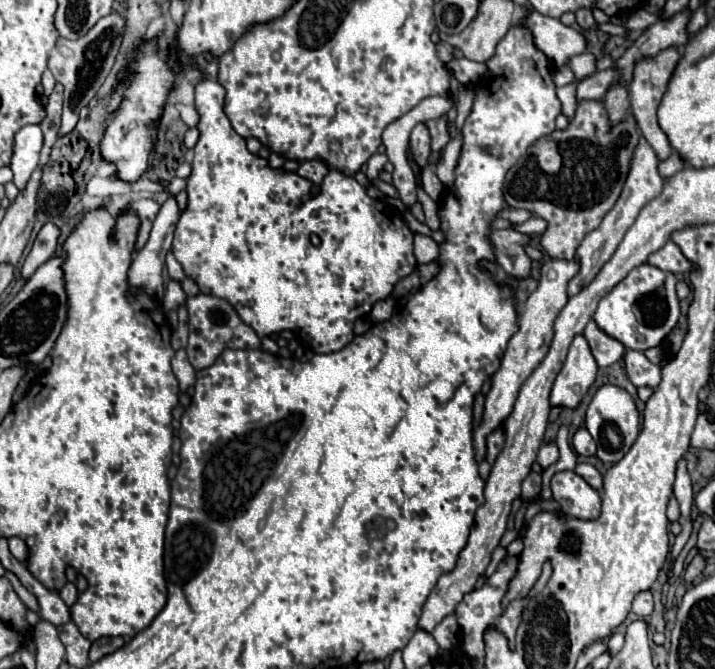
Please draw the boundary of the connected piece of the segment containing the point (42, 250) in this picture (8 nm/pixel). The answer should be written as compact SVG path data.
M46 222L42 226L42 230L38 232L30 254L24 260L24 266L22 266L22 278L24 280L28 280L36 272L38 266L42 266L46 260L50 260L54 256L58 238L60 238L60 228L52 222Z

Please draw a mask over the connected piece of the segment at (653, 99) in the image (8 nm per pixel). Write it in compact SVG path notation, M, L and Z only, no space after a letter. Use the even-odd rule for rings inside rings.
M668 48L668 50L660 52L654 58L640 60L640 64L636 64L636 68L634 68L634 80L630 84L630 110L632 110L632 116L636 118L638 128L642 130L642 136L646 138L646 142L654 148L658 160L666 160L670 156L670 152L672 152L668 136L658 126L656 110L660 106L660 100L662 100L662 96L666 92L666 86L668 86L668 82L672 78L672 72L674 72L678 60L680 60L680 54L678 54L676 48Z

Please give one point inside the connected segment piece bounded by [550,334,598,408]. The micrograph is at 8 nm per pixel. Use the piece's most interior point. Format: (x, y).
(579, 370)

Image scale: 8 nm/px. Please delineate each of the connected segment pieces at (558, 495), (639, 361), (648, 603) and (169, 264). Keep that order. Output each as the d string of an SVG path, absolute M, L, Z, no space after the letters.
M576 472L554 474L550 490L566 516L582 520L594 520L600 516L600 494Z
M628 350L626 352L626 372L630 382L638 388L638 386L648 386L648 388L656 388L656 384L660 384L660 368L656 364L652 364L642 352L638 350Z
M644 590L644 592L638 592L634 602L632 602L632 612L638 614L638 616L650 616L652 614L652 592L650 590Z
M172 254L166 256L166 268L168 268L168 274L170 274L172 280L176 280L176 282L184 280L184 270L182 270L182 266L176 262L176 258Z

